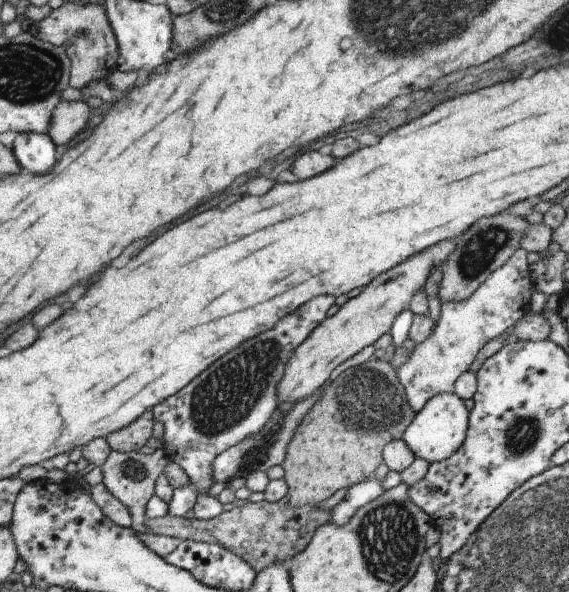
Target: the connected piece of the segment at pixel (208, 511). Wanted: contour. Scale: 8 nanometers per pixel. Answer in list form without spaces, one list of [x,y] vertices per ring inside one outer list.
[[[317,296],[317,298],[309,300],[307,304],[303,304],[303,308],[297,308],[295,312],[291,312],[291,316],[285,316],[283,320],[279,320],[279,324],[275,324],[275,328],[261,332],[259,336],[245,340],[237,348],[223,354],[219,360],[215,360],[209,368],[205,368],[201,374],[195,376],[181,390],[150,409],[154,420],[163,426],[162,451],[166,454],[169,462],[181,467],[195,489],[196,501],[192,506],[194,518],[209,520],[222,513],[222,504],[219,503],[217,497],[209,494],[209,487],[214,480],[212,465],[215,457],[229,447],[233,447],[234,444],[254,437],[268,424],[268,420],[278,406],[276,386],[284,375],[286,362],[289,362],[295,349],[326,317],[325,312],[331,304],[334,304],[333,300],[332,296]]]

